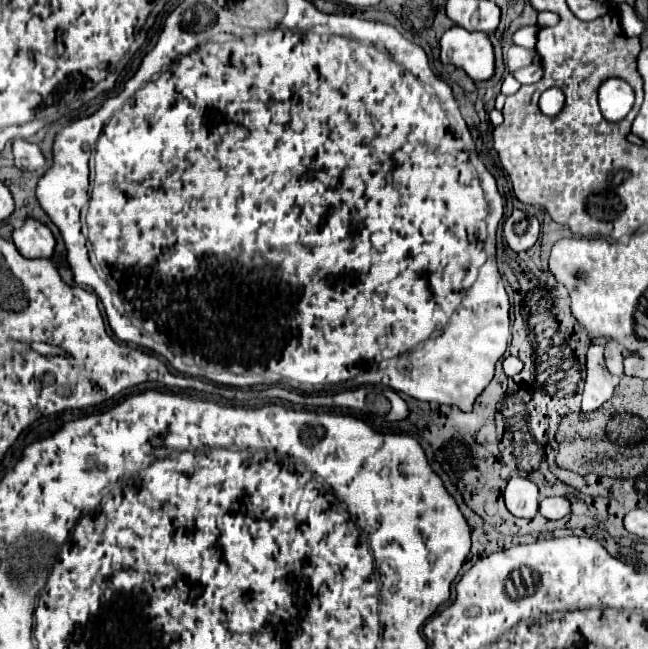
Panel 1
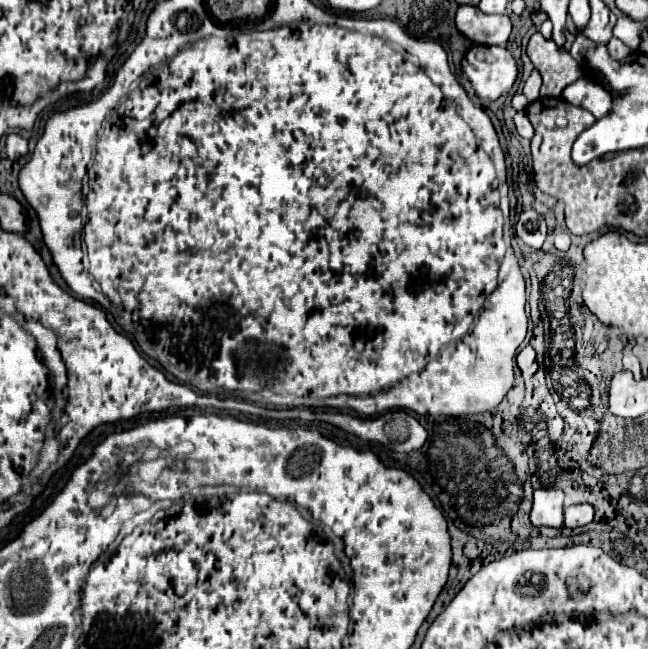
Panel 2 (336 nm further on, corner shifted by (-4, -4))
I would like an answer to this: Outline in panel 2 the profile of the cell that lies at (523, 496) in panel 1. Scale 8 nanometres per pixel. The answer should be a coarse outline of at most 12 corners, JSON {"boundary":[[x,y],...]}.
{"boundary":[[534,490],[530,522],[562,526],[564,492]]}

